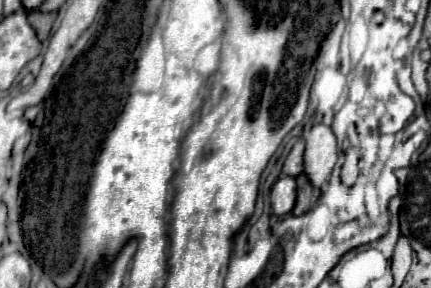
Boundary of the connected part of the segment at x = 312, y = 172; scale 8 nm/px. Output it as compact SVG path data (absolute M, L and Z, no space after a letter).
M324 123L314 125L310 137L306 139L306 153L304 153L304 171L314 187L322 187L330 179L336 159L338 159L338 147L332 127Z

